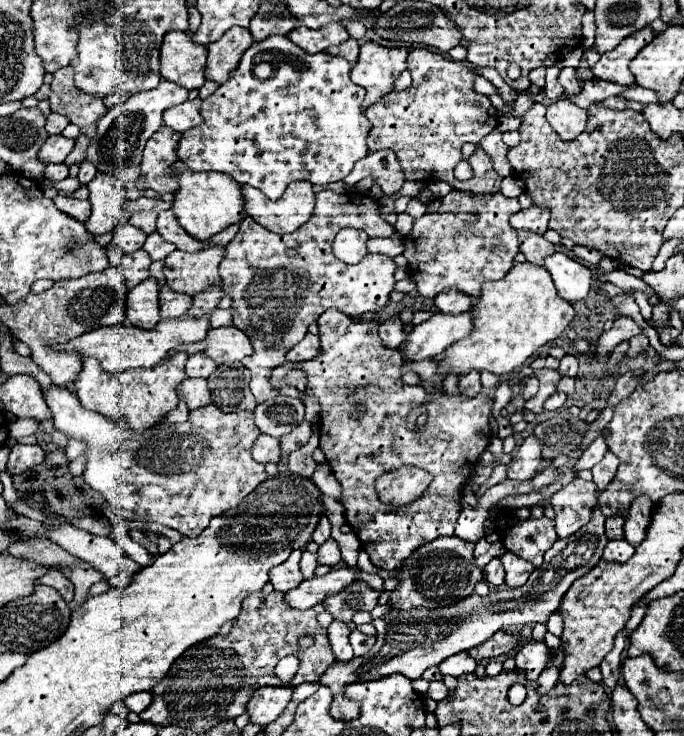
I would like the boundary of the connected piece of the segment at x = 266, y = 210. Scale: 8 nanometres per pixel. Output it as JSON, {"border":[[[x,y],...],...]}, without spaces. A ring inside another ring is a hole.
{"border":[[[306,180],[288,184],[286,192],[278,200],[268,200],[260,190],[242,184],[242,200],[248,216],[276,234],[288,234],[300,228],[314,210],[312,184]]]}

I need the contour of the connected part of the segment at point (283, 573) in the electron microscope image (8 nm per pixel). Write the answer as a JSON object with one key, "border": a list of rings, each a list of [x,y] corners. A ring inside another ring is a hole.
{"border":[[[292,550],[290,558],[278,566],[274,566],[270,570],[270,582],[274,584],[276,590],[282,590],[282,592],[288,592],[292,588],[296,588],[304,578],[302,578],[302,572],[300,572],[300,550]]]}

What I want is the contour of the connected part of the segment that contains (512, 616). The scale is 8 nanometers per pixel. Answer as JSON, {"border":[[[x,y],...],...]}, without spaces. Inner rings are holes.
{"border":[[[596,508],[592,512],[592,522],[588,522],[588,526],[584,526],[580,532],[564,540],[556,540],[554,546],[544,554],[542,566],[536,568],[530,574],[528,582],[520,588],[512,590],[492,588],[490,594],[486,596],[472,594],[456,602],[454,606],[444,606],[440,610],[410,610],[408,614],[396,614],[396,610],[390,610],[386,616],[374,620],[374,626],[378,628],[378,640],[366,656],[358,656],[348,662],[336,660],[318,680],[324,686],[328,686],[336,696],[344,694],[344,688],[350,684],[372,682],[386,678],[390,674],[420,678],[426,668],[440,664],[448,656],[480,646],[494,632],[502,628],[546,622],[560,604],[564,592],[572,586],[572,582],[584,576],[600,562],[604,542],[608,542],[604,534],[604,520],[606,516],[600,512],[600,508]]]}

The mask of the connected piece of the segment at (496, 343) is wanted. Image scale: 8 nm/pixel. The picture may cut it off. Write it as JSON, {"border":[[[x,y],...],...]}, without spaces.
{"border":[[[516,262],[500,282],[488,282],[484,294],[474,302],[472,312],[476,316],[476,328],[470,336],[454,342],[446,350],[440,360],[440,372],[444,374],[456,372],[462,376],[466,370],[488,370],[498,376],[510,374],[538,348],[556,340],[574,318],[572,304],[560,298],[548,270],[530,262]]]}

